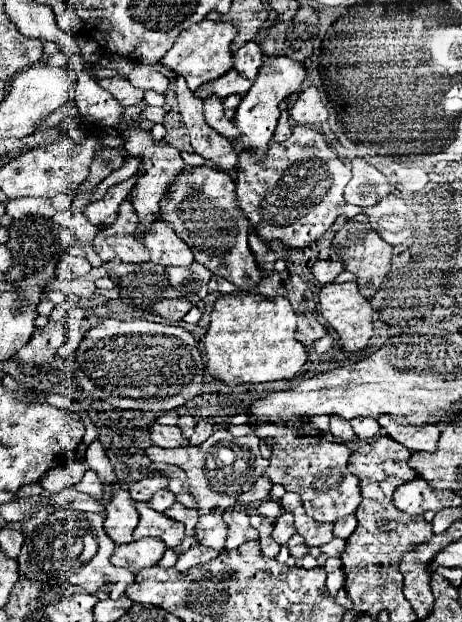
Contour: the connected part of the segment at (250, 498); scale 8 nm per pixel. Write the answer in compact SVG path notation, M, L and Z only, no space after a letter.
M262 476L262 478L258 478L258 480L254 482L254 486L252 486L248 492L242 492L242 494L238 496L238 502L240 502L240 504L262 502L262 500L268 498L270 488L272 488L272 484L266 480L266 476Z

